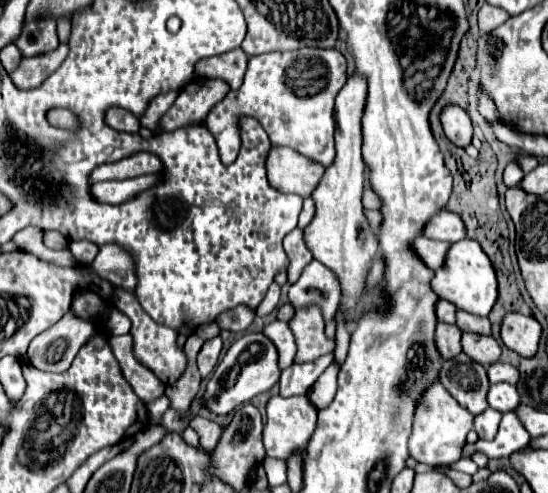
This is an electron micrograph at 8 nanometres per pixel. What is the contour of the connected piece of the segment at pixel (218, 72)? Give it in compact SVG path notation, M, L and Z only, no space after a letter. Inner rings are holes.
M235 48L231 52L197 62L195 74L203 76L203 78L221 78L233 90L237 90L243 82L243 76L247 70L247 60L249 60L247 54L241 48Z

